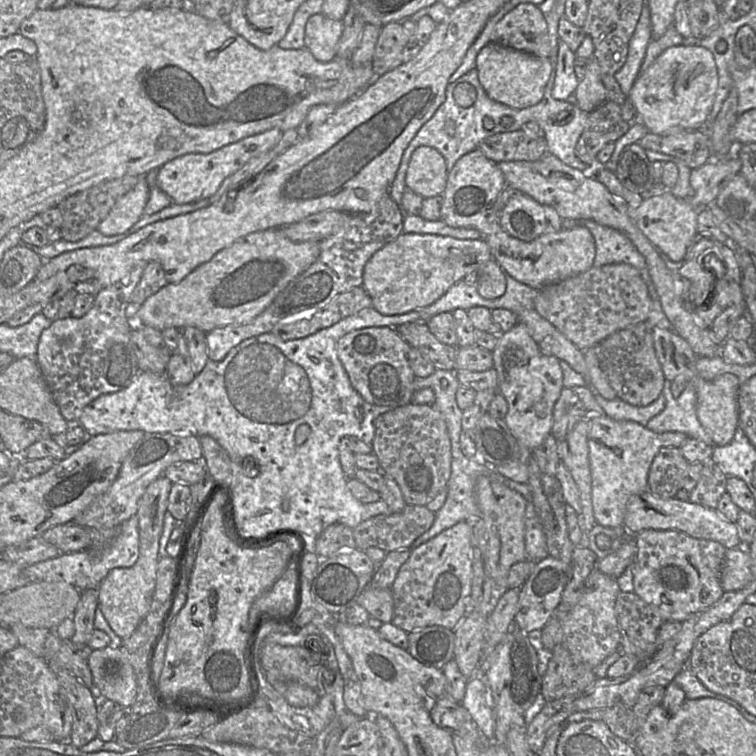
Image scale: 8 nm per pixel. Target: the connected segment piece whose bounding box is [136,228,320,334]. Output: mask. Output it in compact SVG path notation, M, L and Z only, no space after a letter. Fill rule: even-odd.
M281 228L251 233L217 252L179 283L168 283L147 298L136 314L136 323L160 331L193 326L206 334L221 326L249 323L319 254L319 242L294 242Z

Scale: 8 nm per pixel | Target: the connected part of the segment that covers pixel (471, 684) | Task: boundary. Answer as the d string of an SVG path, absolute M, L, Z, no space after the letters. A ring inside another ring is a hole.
M478 677L468 680L466 692L461 703L470 713L472 720L488 738L495 737L495 718L493 697L484 679Z

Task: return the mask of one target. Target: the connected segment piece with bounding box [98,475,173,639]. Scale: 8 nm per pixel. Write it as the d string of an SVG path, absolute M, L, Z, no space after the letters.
M165 476L154 480L139 500L139 557L131 567L112 569L101 582L99 605L107 622L114 632L126 639L133 634L138 625L150 611L156 587L157 567L160 560L159 542L167 512L168 497L173 483Z

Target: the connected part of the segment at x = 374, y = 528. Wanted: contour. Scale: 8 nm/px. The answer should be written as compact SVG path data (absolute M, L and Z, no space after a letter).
M406 505L399 513L377 515L353 529L358 549L377 547L385 552L411 549L414 541L428 531L435 520L435 512L426 506Z

